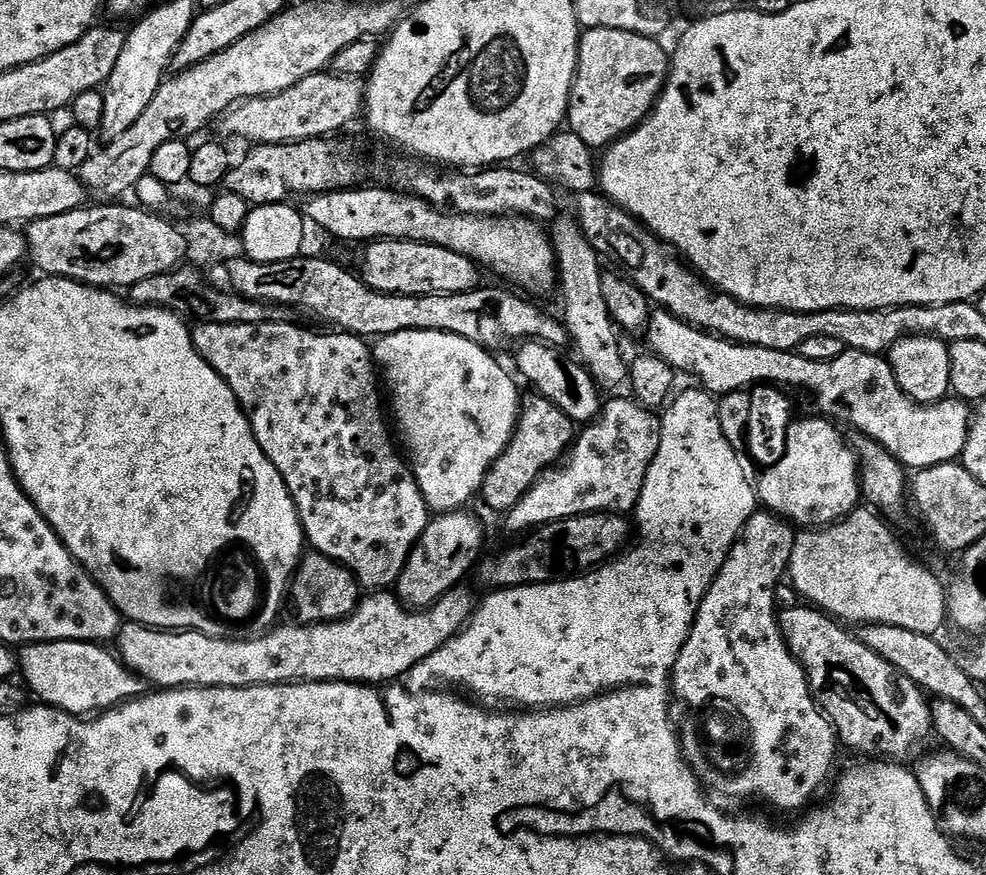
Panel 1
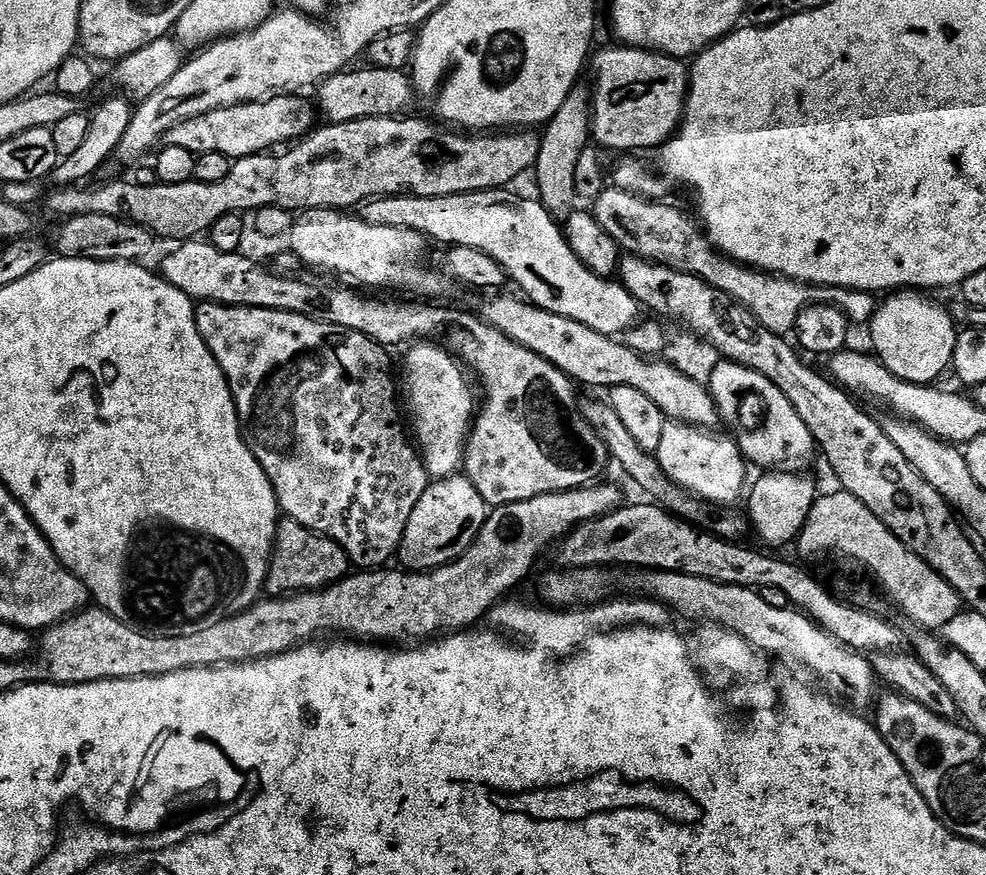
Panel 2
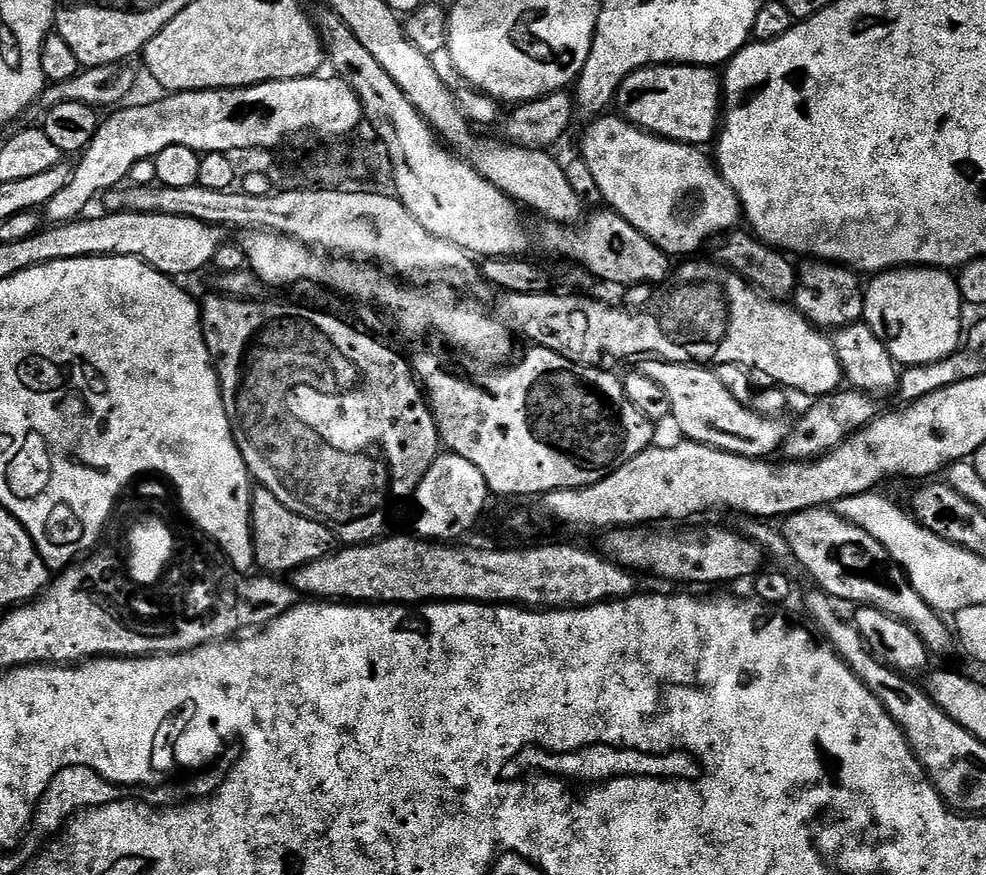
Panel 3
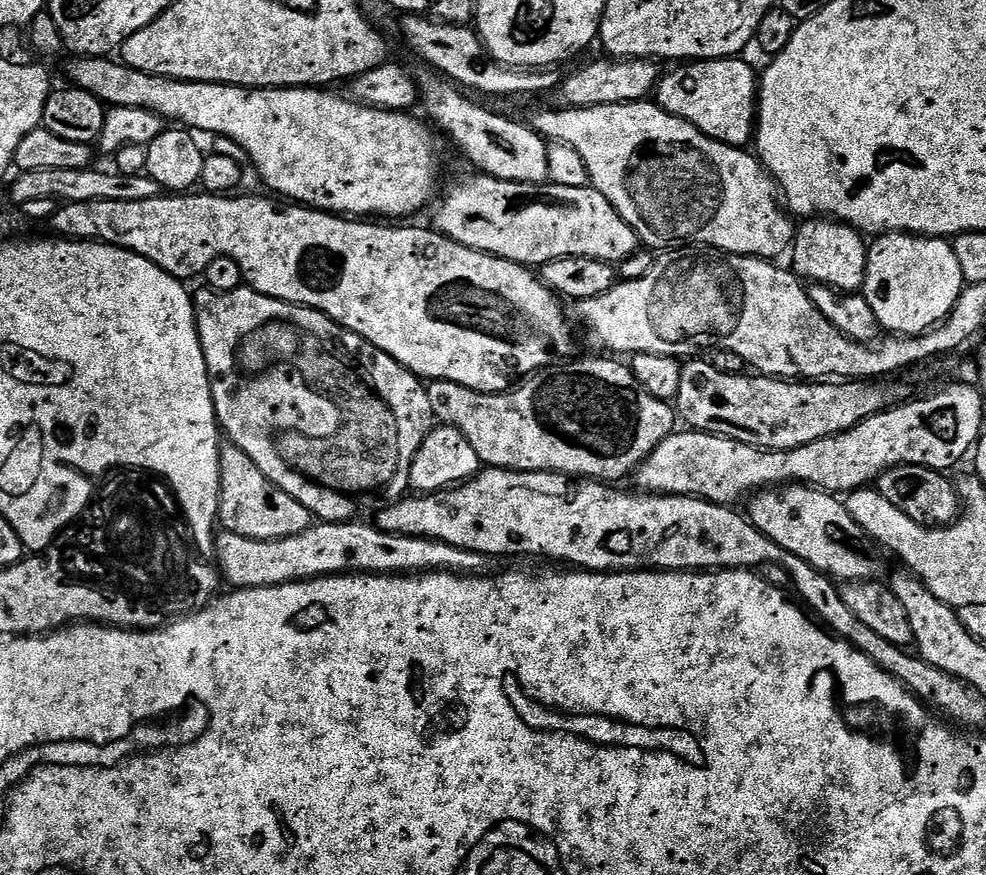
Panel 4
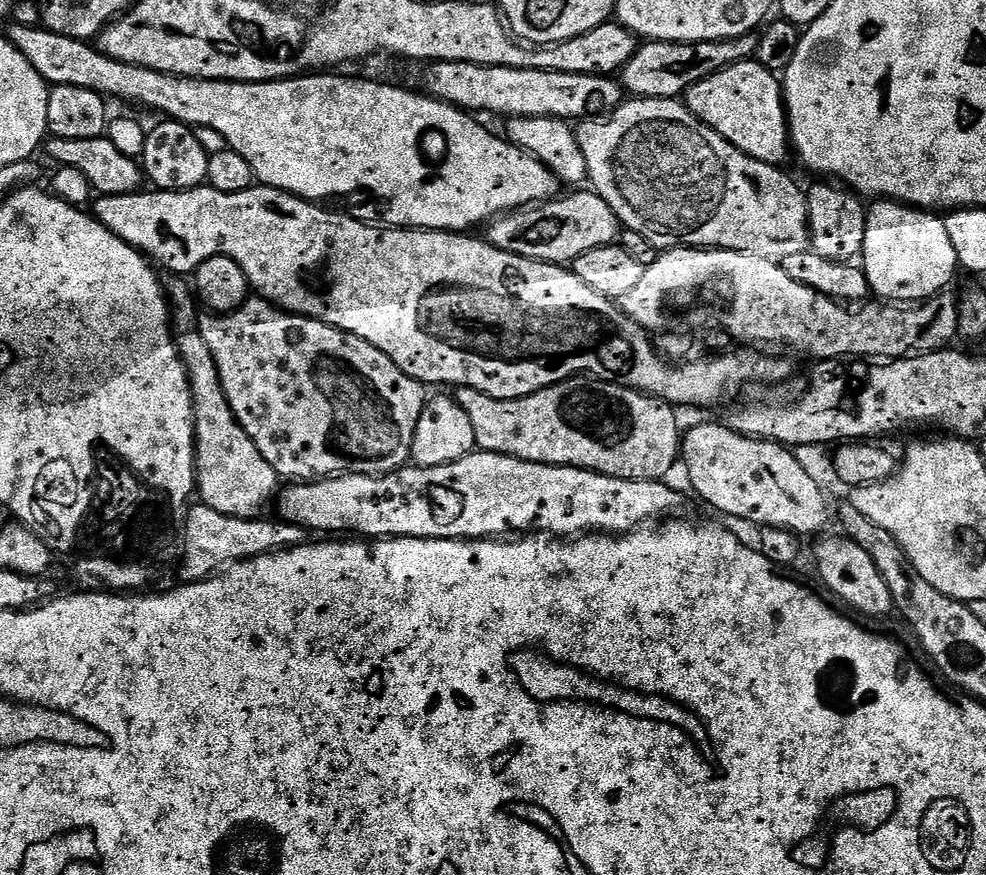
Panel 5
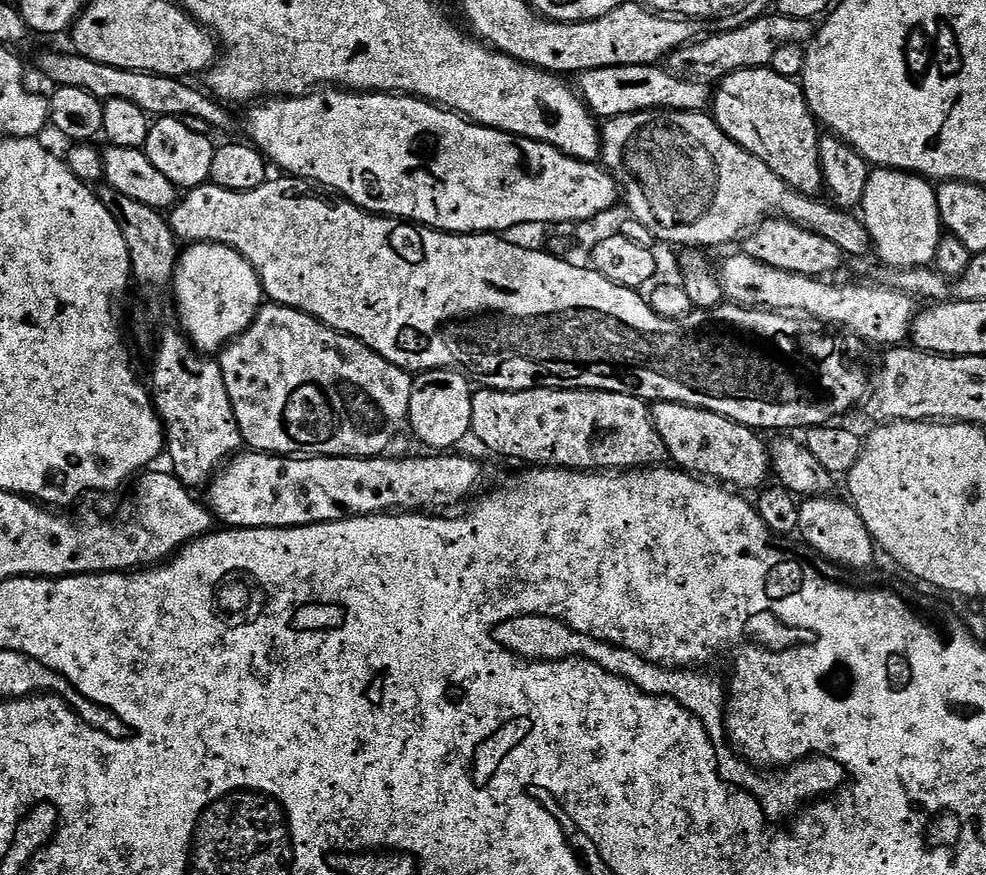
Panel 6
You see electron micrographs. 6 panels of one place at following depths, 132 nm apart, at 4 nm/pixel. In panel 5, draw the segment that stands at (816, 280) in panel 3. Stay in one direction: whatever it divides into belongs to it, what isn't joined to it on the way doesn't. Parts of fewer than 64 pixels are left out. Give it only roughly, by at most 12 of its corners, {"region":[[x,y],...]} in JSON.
{"region":[[847,186],[807,189],[811,251],[863,253],[868,208]]}

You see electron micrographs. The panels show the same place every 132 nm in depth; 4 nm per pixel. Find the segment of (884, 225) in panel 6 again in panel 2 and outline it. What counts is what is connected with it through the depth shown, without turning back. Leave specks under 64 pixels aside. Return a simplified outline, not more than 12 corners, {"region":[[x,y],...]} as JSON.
{"region":[[916,290],[872,315],[877,360],[911,384],[952,367],[958,325]]}

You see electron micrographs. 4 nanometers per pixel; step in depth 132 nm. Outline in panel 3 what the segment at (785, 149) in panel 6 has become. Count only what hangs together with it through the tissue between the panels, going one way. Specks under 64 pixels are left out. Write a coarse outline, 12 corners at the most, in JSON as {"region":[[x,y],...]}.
{"region":[[654,64],[620,84],[615,111],[643,132],[711,145],[722,80]]}

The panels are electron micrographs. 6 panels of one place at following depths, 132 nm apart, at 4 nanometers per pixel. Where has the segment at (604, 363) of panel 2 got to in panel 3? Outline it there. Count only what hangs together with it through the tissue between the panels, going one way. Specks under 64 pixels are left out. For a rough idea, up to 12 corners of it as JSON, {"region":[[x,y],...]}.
{"region":[[644,358],[683,439],[751,460],[783,419],[738,402],[711,367]]}

